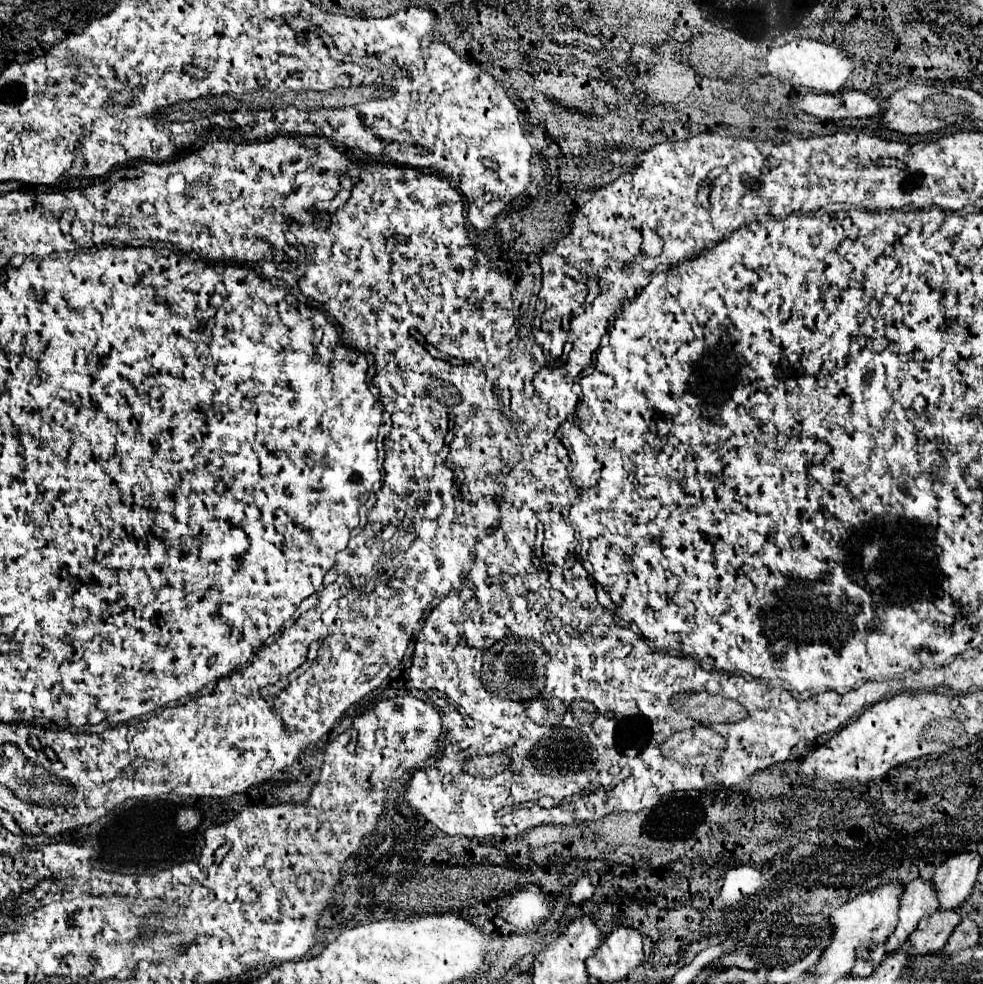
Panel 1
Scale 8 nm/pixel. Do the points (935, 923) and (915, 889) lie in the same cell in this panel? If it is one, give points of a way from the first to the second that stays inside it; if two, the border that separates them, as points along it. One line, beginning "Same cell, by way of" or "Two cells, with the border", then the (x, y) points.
Two cells, with the border (908, 942), (912, 932), (918, 927), (920, 920), (930, 916), (930, 914), (935, 914), (936, 910), (939, 909)

